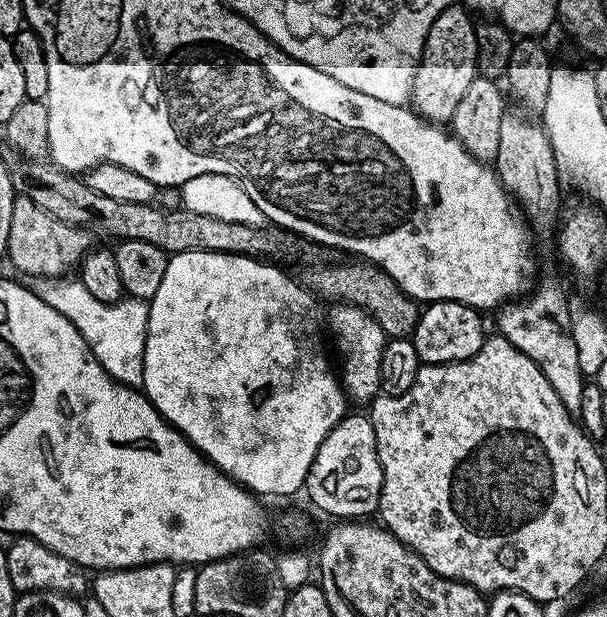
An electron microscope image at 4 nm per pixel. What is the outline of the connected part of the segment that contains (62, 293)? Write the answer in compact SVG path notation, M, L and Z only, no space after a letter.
M46 279L37 286L39 297L48 303L64 319L71 321L84 335L88 347L96 355L100 367L108 371L116 380L125 385L141 386L144 379L144 347L146 346L146 332L148 331L149 304L145 301L123 299L113 301L111 305L100 299L95 299L84 287L81 280L74 279Z

